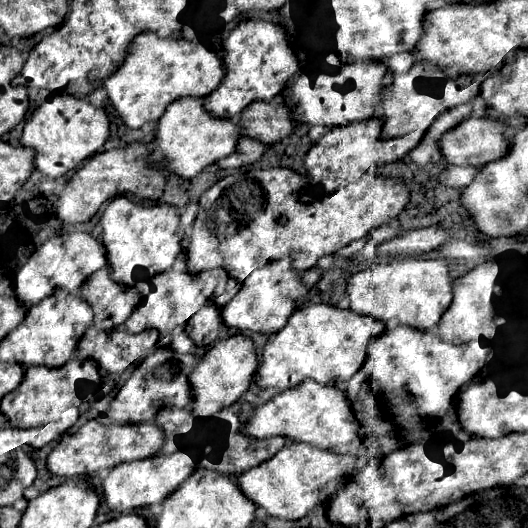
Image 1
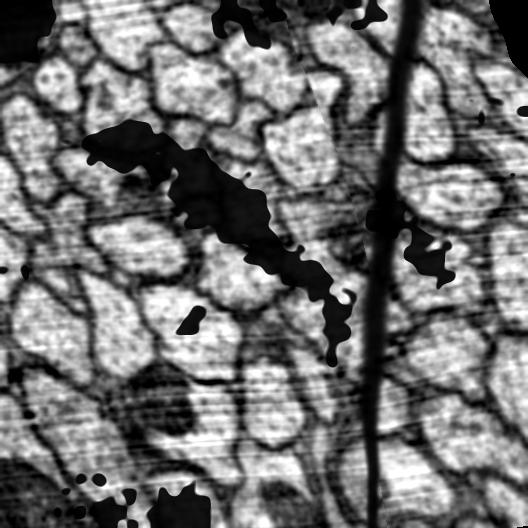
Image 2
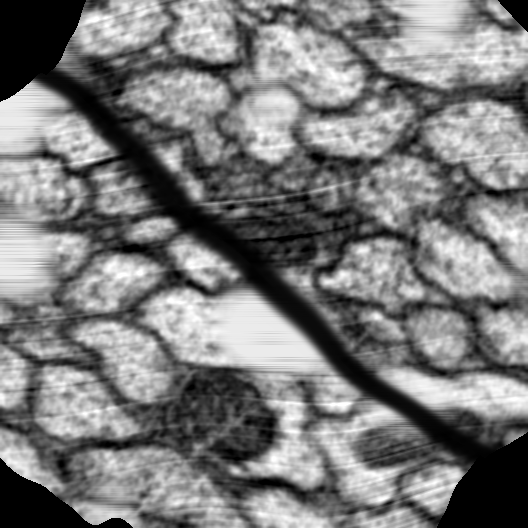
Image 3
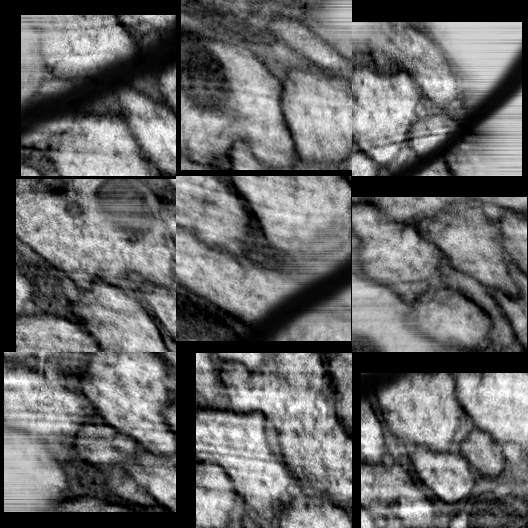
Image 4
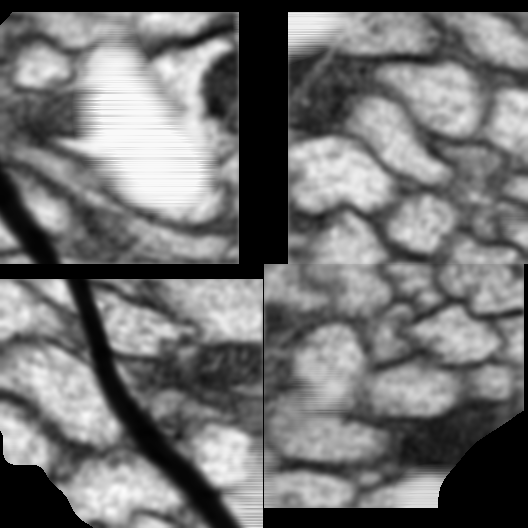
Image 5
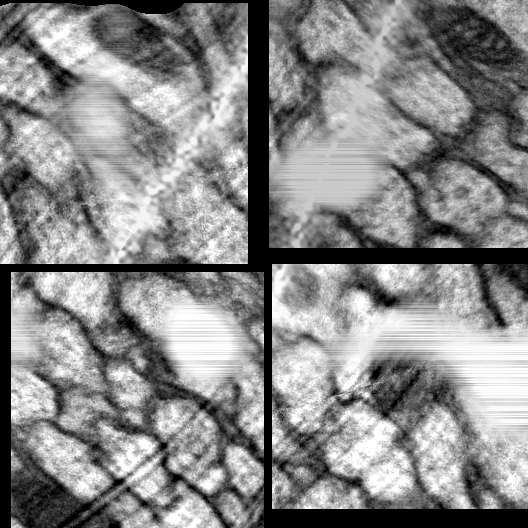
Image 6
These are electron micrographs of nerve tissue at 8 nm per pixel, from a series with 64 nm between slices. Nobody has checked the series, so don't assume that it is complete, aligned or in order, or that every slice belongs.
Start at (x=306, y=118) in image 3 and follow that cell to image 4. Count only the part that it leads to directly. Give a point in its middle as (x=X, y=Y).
(x=125, y=386)

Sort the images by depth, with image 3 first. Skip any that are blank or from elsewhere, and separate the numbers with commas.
3, 5, 6, 2, 1, 4

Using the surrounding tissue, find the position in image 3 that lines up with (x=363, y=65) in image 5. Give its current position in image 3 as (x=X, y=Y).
(x=162, y=438)

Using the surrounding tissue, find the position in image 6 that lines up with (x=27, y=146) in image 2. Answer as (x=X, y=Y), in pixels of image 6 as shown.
(x=258, y=404)

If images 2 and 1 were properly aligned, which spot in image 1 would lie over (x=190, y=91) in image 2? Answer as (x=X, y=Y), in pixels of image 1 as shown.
(x=48, y=339)

